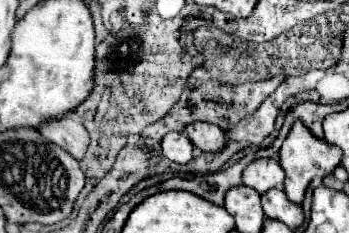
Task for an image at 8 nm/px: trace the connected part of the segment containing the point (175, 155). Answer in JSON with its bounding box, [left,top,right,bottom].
[162,131,196,165]

